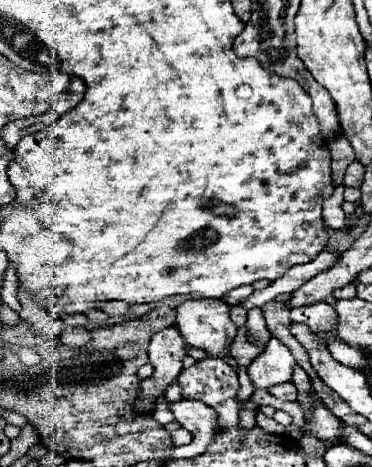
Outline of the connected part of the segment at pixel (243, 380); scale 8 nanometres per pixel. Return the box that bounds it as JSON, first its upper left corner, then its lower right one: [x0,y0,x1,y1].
[236,368,254,404]

